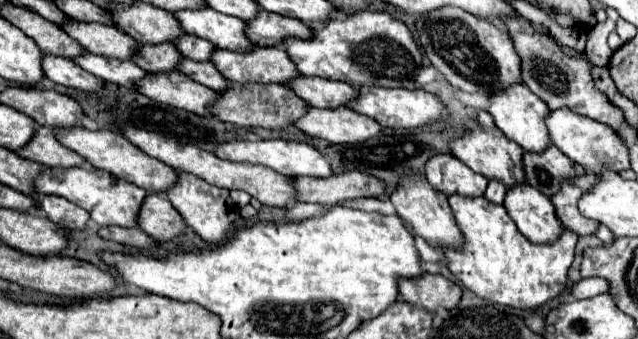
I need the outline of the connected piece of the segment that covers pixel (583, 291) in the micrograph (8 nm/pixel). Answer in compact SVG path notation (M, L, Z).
M590 277L590 279L582 279L582 281L574 283L570 289L570 295L574 299L588 299L588 297L596 297L596 295L606 293L606 291L608 291L608 283L604 279Z

